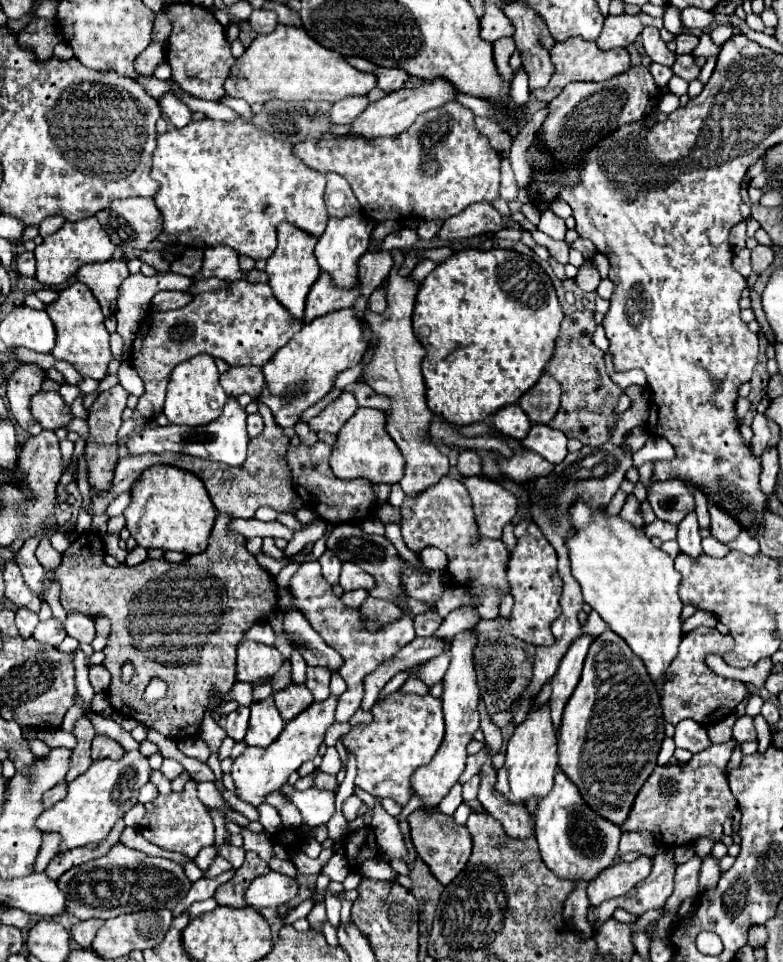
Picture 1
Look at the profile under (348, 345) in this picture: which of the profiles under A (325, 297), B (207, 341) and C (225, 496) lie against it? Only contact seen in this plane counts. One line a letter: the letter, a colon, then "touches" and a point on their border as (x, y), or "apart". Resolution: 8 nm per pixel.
A: touches (327, 313)
B: touches (282, 345)
C: touches (273, 416)

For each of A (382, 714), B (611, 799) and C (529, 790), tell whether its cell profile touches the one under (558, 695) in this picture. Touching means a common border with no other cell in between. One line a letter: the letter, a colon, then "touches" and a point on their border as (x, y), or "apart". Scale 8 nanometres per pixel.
A: apart
B: touches (577, 682)
C: touches (550, 716)

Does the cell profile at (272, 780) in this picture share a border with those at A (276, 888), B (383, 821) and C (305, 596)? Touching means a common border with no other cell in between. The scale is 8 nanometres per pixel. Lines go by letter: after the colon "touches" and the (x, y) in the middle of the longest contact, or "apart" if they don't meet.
A: apart
B: apart
C: touches (335, 709)

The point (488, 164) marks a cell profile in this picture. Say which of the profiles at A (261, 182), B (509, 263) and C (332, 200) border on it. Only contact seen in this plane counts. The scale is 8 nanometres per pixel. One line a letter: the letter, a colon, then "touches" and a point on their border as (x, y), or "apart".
A: touches (304, 163)
B: apart
C: touches (349, 187)

